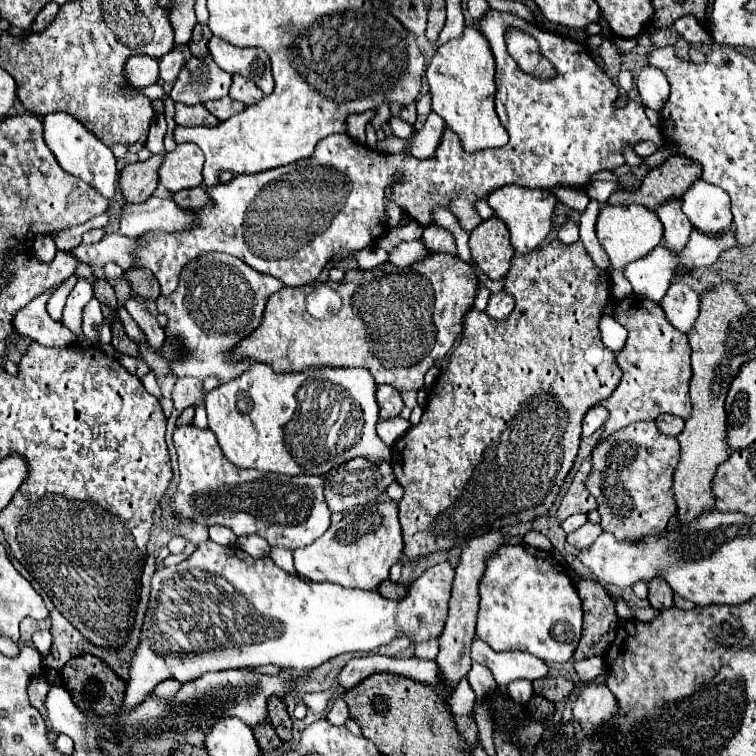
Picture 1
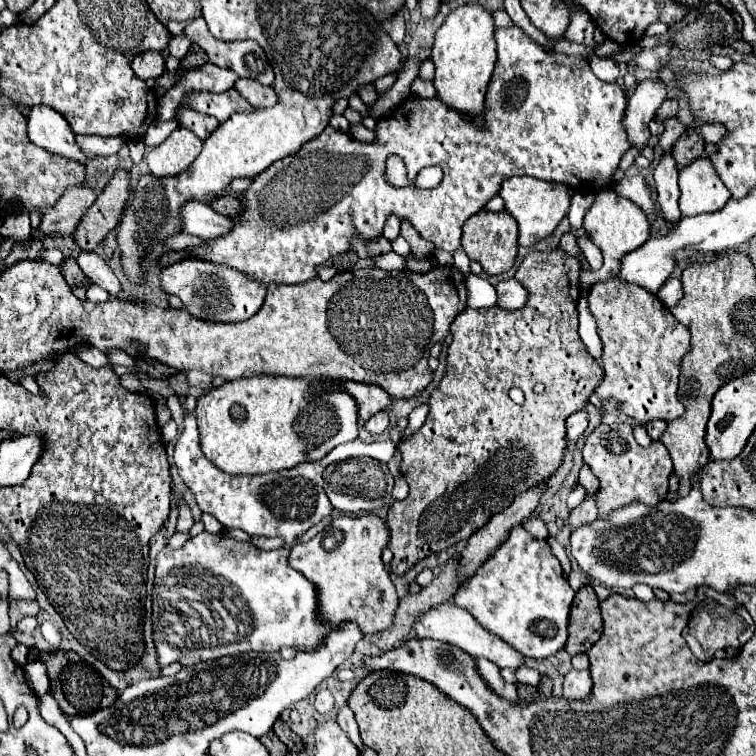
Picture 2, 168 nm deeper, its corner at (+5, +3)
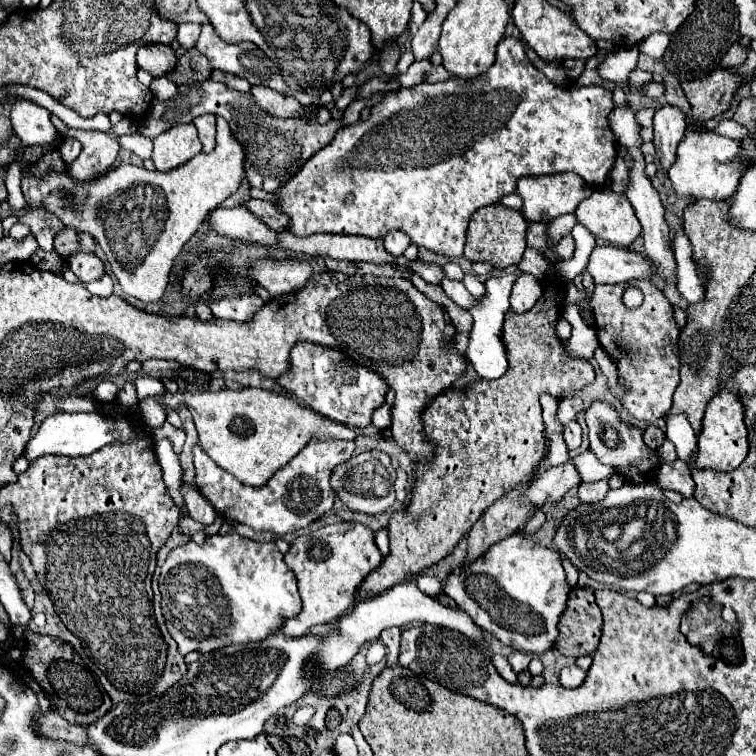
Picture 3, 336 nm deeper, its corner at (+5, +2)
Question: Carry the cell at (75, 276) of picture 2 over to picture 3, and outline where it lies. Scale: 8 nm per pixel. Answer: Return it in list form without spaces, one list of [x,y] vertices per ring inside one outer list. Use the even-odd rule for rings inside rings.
[[[36,250],[36,254],[32,254],[30,262],[36,266],[36,268],[42,268],[42,270],[48,270],[48,272],[56,272],[56,274],[62,274],[68,264],[62,256],[56,256],[52,252],[42,252],[42,250]]]

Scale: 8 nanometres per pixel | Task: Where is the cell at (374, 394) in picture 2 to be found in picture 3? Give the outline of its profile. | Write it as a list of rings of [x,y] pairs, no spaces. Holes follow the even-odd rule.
[[[306,342],[292,348],[292,370],[282,374],[278,382],[300,404],[350,428],[368,426],[372,412],[384,404],[388,392],[388,384],[380,378],[380,374],[348,360],[342,352]]]

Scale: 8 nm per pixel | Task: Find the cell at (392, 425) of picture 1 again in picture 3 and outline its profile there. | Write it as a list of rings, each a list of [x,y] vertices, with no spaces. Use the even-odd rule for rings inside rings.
[[[382,404],[378,410],[374,410],[372,414],[372,424],[376,428],[388,428],[390,426],[390,406],[388,404]]]

